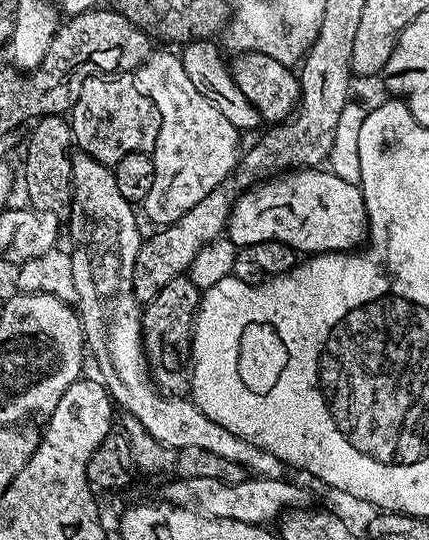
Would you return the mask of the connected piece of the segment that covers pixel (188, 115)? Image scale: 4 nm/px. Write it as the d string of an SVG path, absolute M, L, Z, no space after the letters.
M153 50L145 63L134 72L136 87L158 109L160 118L158 141L150 152L154 161L154 186L150 188L150 193L146 193L142 204L142 210L148 214L149 221L156 223L152 225L173 223L178 221L178 217L194 209L194 205L198 205L198 201L202 201L202 197L206 197L210 189L218 186L235 169L242 154L241 132L237 131L234 125L230 125L230 121L226 121L226 117L222 117L222 113L218 113L218 109L214 109L210 100L197 89L194 81L186 77L186 69L182 65L180 55L171 55L168 51L171 50Z

